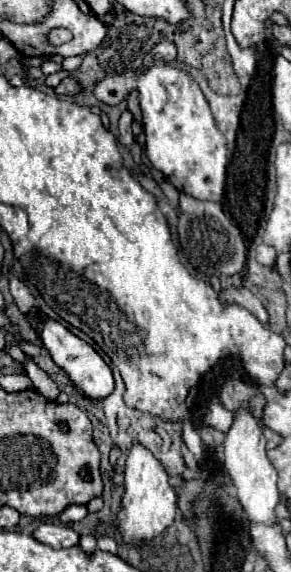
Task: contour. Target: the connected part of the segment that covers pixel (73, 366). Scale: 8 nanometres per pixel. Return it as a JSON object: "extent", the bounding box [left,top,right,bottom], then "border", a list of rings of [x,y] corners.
{"extent":[39,317,115,399],"border":[[[41,317],[41,321],[39,321],[39,335],[41,335],[43,345],[51,353],[53,361],[69,375],[69,379],[75,383],[75,387],[85,397],[89,397],[89,399],[105,399],[105,397],[109,397],[113,393],[115,381],[113,381],[111,367],[97,355],[97,351],[91,345],[87,345],[83,339],[73,335],[61,323],[45,319],[45,317]]]}

